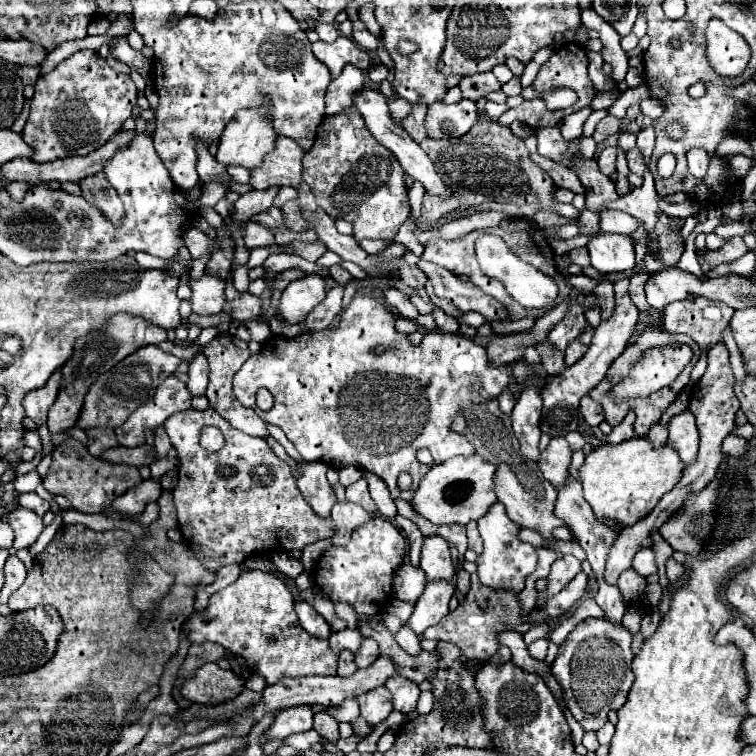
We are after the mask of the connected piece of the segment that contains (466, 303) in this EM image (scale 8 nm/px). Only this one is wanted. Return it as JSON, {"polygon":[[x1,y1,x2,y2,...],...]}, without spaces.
{"polygon":[[422,258,418,260,418,268,432,282,436,296,452,302,462,312,474,310,474,312,480,312,486,320,502,320,502,318,506,318,506,310,496,300,492,300,490,296,486,296,474,284,462,282,450,270,442,268,438,264,430,264,430,262,422,260]]}

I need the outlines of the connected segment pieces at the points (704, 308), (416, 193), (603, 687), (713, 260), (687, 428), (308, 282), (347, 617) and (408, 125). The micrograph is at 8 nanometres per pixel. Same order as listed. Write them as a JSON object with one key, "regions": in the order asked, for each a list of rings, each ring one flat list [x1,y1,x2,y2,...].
{"regions":[[[698,298,694,302,682,300,682,302,668,304,664,308,664,328,668,332,672,332,672,334,686,334,686,336,690,336,706,352,706,350,710,350,710,346,724,342,722,340,722,332,726,330,732,314,734,314,734,310,728,304,722,304,722,302,710,302,706,298]],[[414,182,414,186,410,188,408,196,410,196,410,206,412,206,412,218,418,220,418,216,420,216,420,206,422,206,422,196,424,196,422,184]],[[586,618,568,634,566,644,552,662,552,676,562,688,562,698,584,730,600,730,608,722,608,712,620,710,626,704,634,682,630,642,632,632,624,624,612,624,604,618]],[[734,236,734,238,730,238,722,248,718,248,718,250,708,252,708,250,704,248,704,250,700,252,700,256,710,264,710,268,714,268,714,266,718,266,718,264,722,264,722,262,738,260,738,258,744,256,746,252,748,252,748,248,746,248,742,236]],[[688,410,674,416,668,424,668,432,668,444,680,454,684,466,694,464,698,452,698,428,694,424,694,416,690,416]],[[310,274,300,280,290,282,290,286,282,292,278,312,288,324,304,322,308,312,320,304,326,296,326,286,322,276]],[[346,603,335,604,335,611,348,624,349,628,356,628,357,616,350,605]],[[414,106,410,116,402,120,404,130,420,144,422,140,426,140,426,128,424,128,424,120,426,120,426,108,424,106]]]}

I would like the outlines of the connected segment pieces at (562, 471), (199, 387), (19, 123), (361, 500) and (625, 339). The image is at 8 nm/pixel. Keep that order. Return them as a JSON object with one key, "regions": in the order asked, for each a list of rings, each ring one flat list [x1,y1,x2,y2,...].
{"regions":[[[552,438,548,448,540,454,540,470,544,474,544,478,558,486,564,482,568,466,570,466,570,458,572,458,572,450,568,446,568,442,564,438]],[[198,352,192,362,190,362,190,372,188,372,188,390,192,396,204,396,206,394,206,384,208,384,208,360,204,352]],[[26,99,24,102,23,110,20,113,20,116,18,116,18,118,15,120,14,124,12,125,12,128,10,128,12,131,18,133,22,132,26,124,27,118,29,116,30,104,31,104,31,99]],[[360,478,358,482,354,482,354,484,350,484,346,488,346,498,352,500,352,502,356,502,356,504,360,504,364,510,368,510,372,514,378,512,378,506,374,504,374,500,368,494,368,482,364,478]],[[623,278,614,283,616,310,612,314,610,320,602,322,596,332,594,332,594,338,592,338,592,344,588,348,588,352,570,368,564,368,560,374,556,374,552,380,546,382,546,386,542,388,542,400,544,400,544,406,542,406,542,418,540,418,540,428,542,432,550,434,550,436,564,436,572,430,578,430,578,404,580,404,580,398,586,396,598,382,604,380,610,364,626,350,634,330,636,330,636,324,638,324,638,308,634,306,634,302,628,295,629,278]]]}

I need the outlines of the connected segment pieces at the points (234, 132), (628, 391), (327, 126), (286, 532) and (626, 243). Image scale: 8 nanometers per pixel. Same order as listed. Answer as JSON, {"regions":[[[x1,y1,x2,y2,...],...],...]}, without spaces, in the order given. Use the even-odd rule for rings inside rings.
{"regions":[[[266,108,238,110,236,116,230,120,230,124,226,124,226,130,220,136,216,160,226,164,226,166,242,166,248,170,260,168,264,156,270,154,274,150,274,144,276,144,276,132,274,132,268,118,270,118,270,114]],[[688,346,674,348,654,348,644,352,642,360,630,370,622,382,618,382,610,390,612,400,626,398,646,398,660,388,672,384,676,376,682,372,682,366,690,362]],[[350,106,336,116,326,116,318,128,316,142,304,156,304,182,312,188,316,204,330,216,330,218,344,218,354,226,356,240,370,238,370,240,390,240,398,234,398,228,410,216,410,206,406,200,406,184,404,172,396,160,396,156,378,144,370,130,364,128,362,116,358,116,358,108]],[[194,408,170,416,164,424,166,434,170,436,172,446,178,452,178,484,172,490,174,494,174,508,178,514,178,528,190,544,192,552,198,560,210,570,218,570,232,562,242,562,250,554,256,554,256,550,266,548,280,548,280,550,302,550,304,546,318,542,322,538,334,536,334,520,322,518,314,510,310,510,310,504,306,504,304,496,296,488,296,478,292,476,290,466,280,460,270,446,256,436,248,436,236,428,232,428,214,408,206,408,204,412,198,412],[204,426,218,426,226,438,226,444,222,450,210,454,200,446,200,430]],[[600,234,588,242,588,254,592,266,602,274,632,270,634,244,628,236,622,234]]]}

